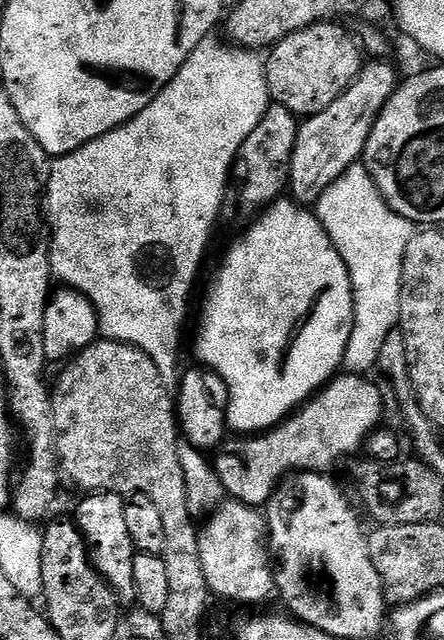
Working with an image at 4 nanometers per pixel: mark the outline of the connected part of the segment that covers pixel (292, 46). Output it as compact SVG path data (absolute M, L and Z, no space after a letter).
M338 22L314 23L297 33L289 33L280 43L270 48L266 56L267 94L278 106L289 109L297 117L321 113L353 81L365 66L365 55L357 42Z

